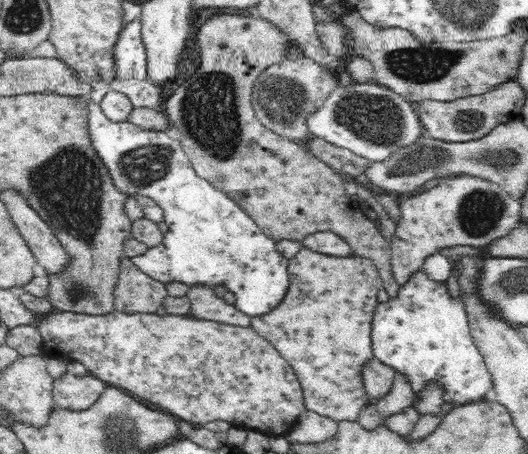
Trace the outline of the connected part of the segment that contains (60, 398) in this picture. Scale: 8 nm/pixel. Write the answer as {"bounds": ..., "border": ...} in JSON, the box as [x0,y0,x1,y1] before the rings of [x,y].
{"bounds":[54,372,108,411],"border":[[[65,372],[54,381],[54,398],[59,408],[67,411],[85,411],[93,407],[108,384],[97,376],[75,375]]]}

